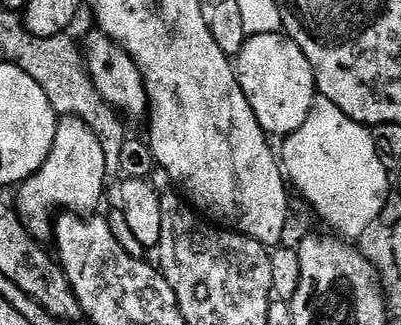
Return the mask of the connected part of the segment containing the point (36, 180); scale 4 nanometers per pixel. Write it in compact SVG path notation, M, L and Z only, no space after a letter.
M62 116L57 121L42 164L26 180L18 192L19 213L55 210L84 210L98 196L98 182L102 178L102 162L98 158L99 141L90 127L75 116Z

